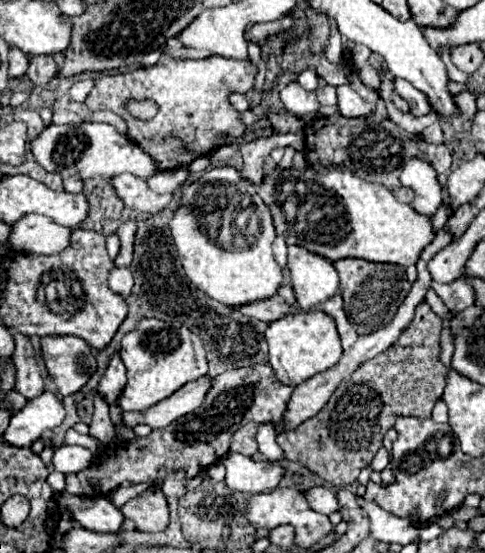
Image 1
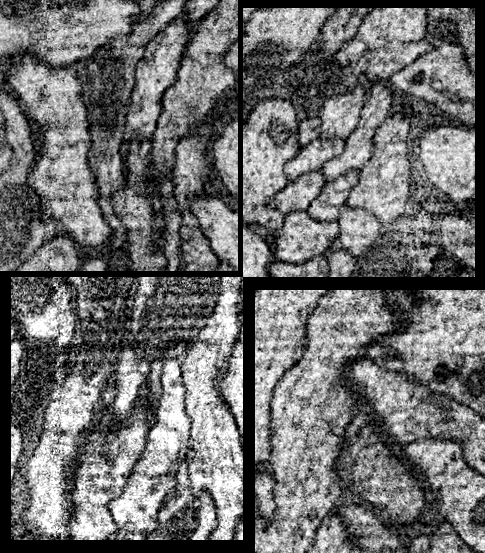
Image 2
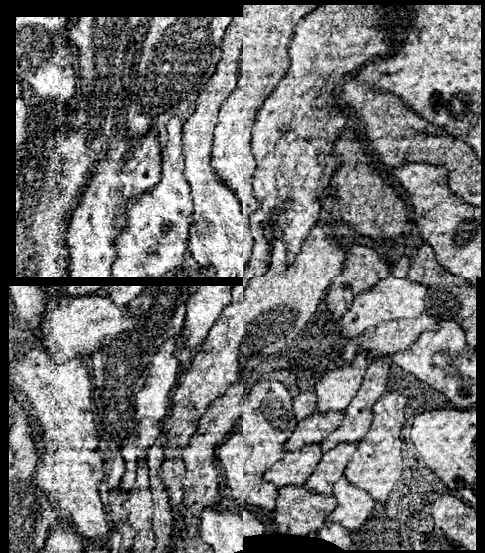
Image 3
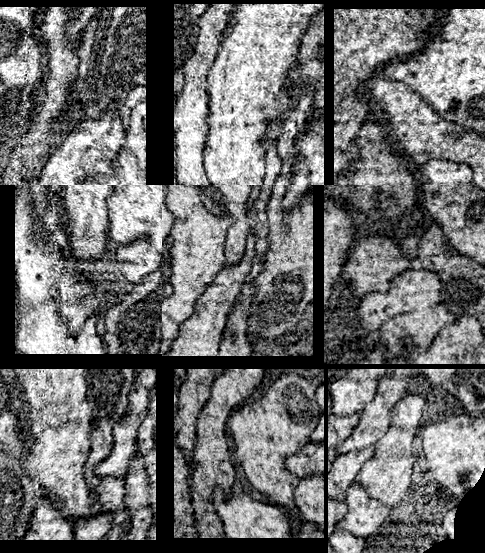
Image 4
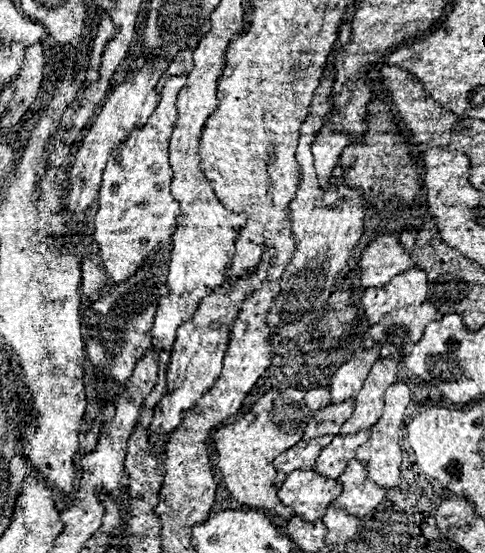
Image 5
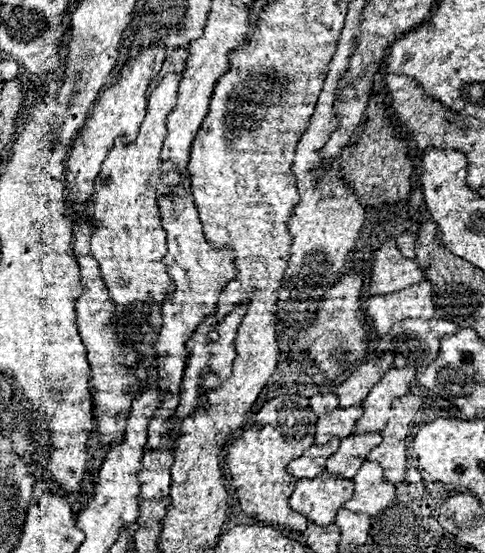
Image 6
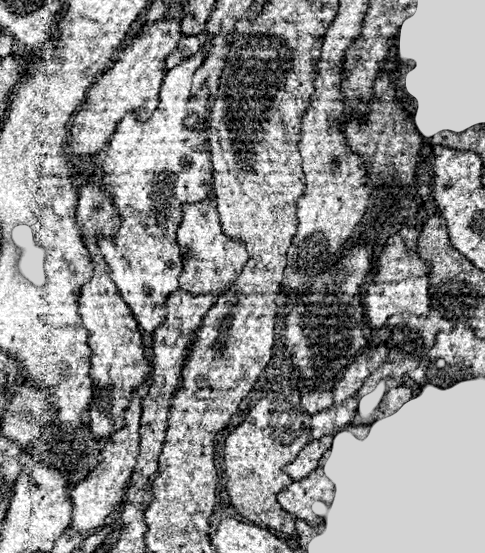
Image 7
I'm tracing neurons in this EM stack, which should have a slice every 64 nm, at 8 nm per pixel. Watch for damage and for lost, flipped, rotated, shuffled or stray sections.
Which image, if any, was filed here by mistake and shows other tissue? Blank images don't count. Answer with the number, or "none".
1

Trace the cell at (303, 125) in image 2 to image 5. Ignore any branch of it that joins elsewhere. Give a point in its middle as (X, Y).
(319, 399)

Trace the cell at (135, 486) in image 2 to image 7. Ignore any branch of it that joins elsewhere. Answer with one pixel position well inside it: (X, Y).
(155, 166)

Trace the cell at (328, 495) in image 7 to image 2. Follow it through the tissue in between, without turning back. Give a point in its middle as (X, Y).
(302, 238)

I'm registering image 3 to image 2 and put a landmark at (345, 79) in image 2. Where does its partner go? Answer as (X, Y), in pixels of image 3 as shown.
(339, 356)

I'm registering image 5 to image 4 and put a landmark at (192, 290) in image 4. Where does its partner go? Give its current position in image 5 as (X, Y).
(192, 289)

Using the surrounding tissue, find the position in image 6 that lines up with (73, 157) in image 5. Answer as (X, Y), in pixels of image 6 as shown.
(62, 174)

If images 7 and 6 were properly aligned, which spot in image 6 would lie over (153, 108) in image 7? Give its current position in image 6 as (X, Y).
(142, 124)

